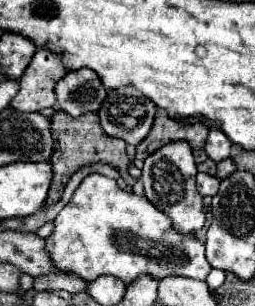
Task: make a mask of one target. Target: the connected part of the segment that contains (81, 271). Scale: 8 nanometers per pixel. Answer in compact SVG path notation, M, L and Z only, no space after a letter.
M91 173L79 183L71 201L61 209L53 225L53 233L45 239L45 251L51 255L55 269L85 281L93 281L99 275L113 275L131 283L143 273L157 279L181 275L205 281L211 271L205 257L205 245L195 235L191 235L191 245L187 245L189 235L173 231L169 217L147 197L123 191L115 179L99 173Z

